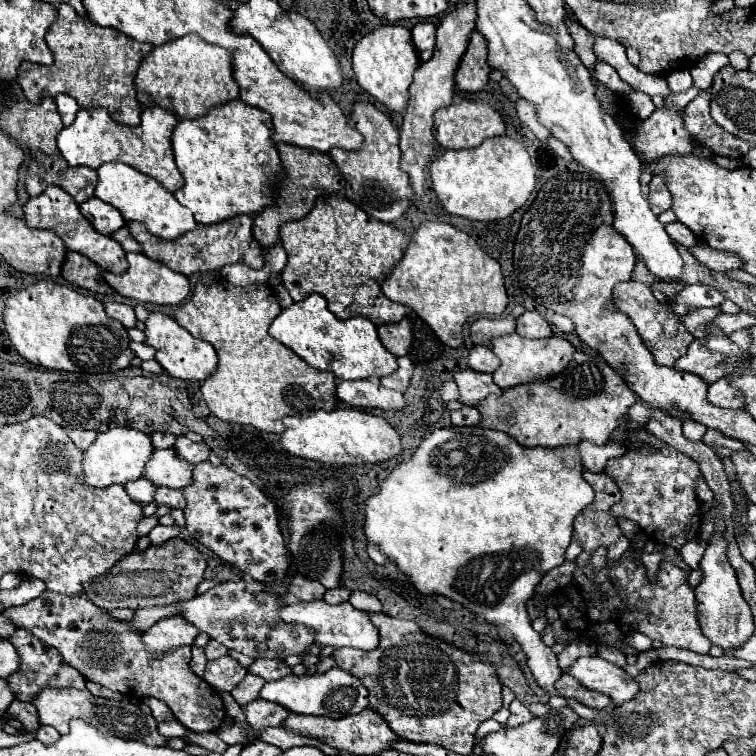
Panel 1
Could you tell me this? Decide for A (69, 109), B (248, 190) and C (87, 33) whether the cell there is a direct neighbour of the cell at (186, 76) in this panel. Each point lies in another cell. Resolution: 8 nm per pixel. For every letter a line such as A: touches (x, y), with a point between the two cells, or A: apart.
A: apart
B: touches (209, 109)
C: touches (135, 85)

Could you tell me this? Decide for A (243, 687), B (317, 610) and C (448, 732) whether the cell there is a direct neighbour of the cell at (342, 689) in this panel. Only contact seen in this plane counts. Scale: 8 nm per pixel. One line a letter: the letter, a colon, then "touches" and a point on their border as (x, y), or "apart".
A: touches (260, 689)
B: apart
C: touches (359, 680)

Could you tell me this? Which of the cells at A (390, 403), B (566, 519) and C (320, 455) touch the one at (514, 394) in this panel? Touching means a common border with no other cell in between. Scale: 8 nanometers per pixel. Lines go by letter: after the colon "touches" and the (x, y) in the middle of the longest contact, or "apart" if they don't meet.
A: apart
B: touches (520, 443)
C: apart

